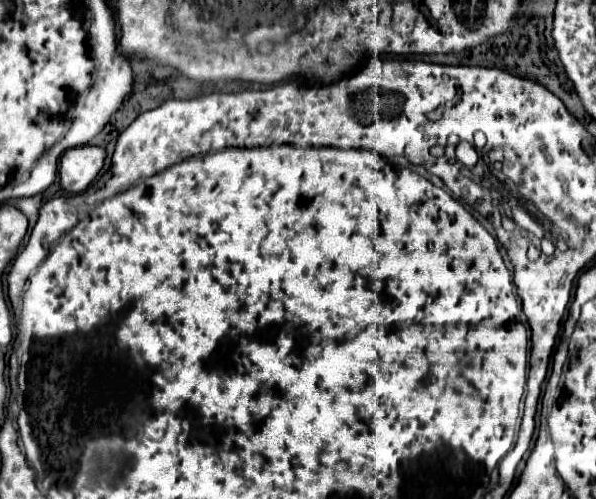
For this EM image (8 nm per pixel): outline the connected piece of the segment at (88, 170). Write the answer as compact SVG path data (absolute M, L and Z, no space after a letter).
M77 146L69 148L59 162L61 186L71 192L83 192L99 174L105 162L105 150L99 146Z

